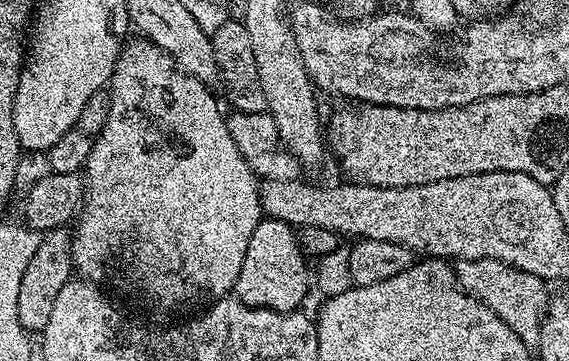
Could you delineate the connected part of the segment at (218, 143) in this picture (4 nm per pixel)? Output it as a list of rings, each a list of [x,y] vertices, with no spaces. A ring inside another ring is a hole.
[[[148,40],[141,42],[126,41],[121,48],[121,55],[107,83],[109,92],[109,111],[105,127],[96,135],[91,156],[83,171],[85,179],[85,200],[75,219],[73,235],[73,268],[82,279],[101,280],[108,270],[118,270],[129,282],[137,282],[137,294],[149,306],[157,310],[166,310],[169,314],[190,313],[189,306],[206,307],[226,297],[236,287],[239,268],[243,268],[243,256],[247,256],[247,240],[261,223],[261,192],[259,178],[253,173],[247,160],[235,146],[235,140],[228,131],[226,115],[221,115],[217,102],[209,92],[210,87],[200,82],[195,76],[183,73],[170,54],[163,52],[156,44]]]

